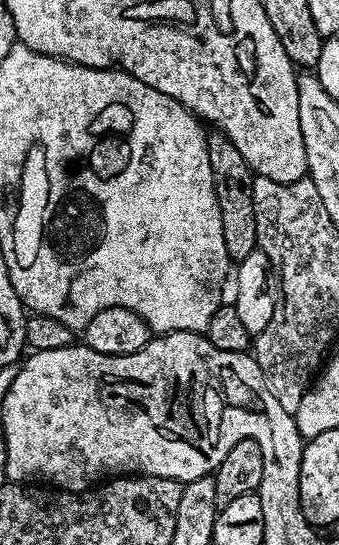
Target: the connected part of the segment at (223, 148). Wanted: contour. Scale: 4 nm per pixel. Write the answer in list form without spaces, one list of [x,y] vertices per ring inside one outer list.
[[[207,132],[209,150],[209,170],[213,170],[213,186],[217,206],[221,210],[221,234],[225,238],[225,250],[232,261],[238,262],[249,258],[257,250],[257,214],[253,210],[253,182],[256,175],[251,171],[249,162],[237,146],[223,132]]]

